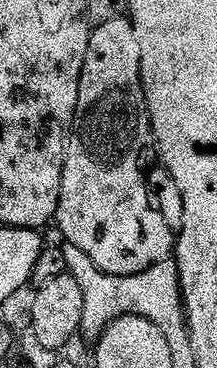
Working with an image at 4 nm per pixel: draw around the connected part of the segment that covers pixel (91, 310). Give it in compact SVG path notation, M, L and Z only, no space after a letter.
M66 242L61 247L66 261L66 273L80 284L84 292L84 316L82 317L81 337L97 340L102 337L106 327L124 316L140 316L152 320L164 332L168 344L175 348L189 347L190 331L186 324L186 308L182 305L182 285L178 275L178 264L173 257L140 272L136 276L112 276L106 274L87 254L80 252L76 244Z

